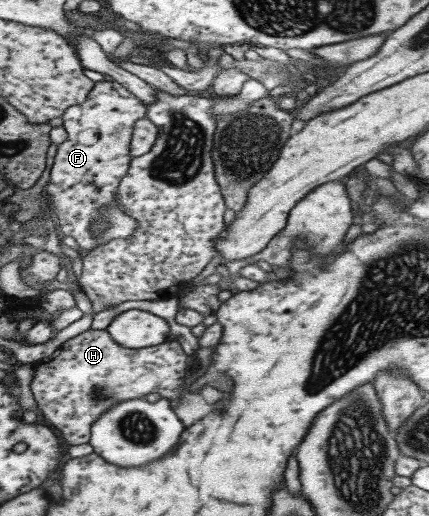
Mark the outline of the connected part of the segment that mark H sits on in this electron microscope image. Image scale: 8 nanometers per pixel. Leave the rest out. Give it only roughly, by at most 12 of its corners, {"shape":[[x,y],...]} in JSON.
{"shape":[[87,329],[33,365],[69,445],[113,404],[187,392],[176,339],[140,349]]}

